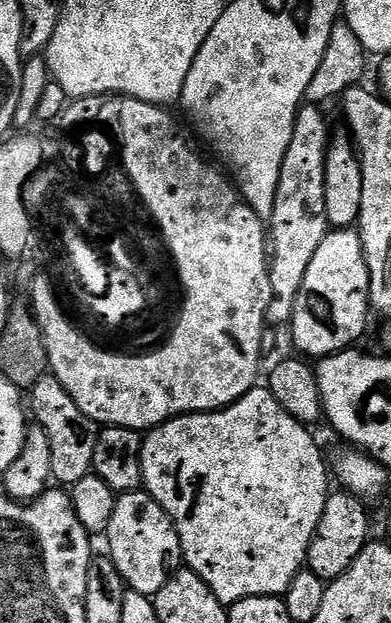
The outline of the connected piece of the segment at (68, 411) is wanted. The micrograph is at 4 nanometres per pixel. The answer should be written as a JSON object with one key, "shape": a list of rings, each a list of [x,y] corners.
{"shape":[[[50,372],[32,386],[30,397],[30,414],[36,417],[33,418],[35,425],[41,426],[46,436],[50,436],[52,477],[61,487],[70,488],[87,474],[93,473],[94,444],[98,444],[101,427],[90,420],[90,416],[86,416],[78,404],[74,404],[70,392],[66,392],[66,388],[62,388],[62,384]]]}

